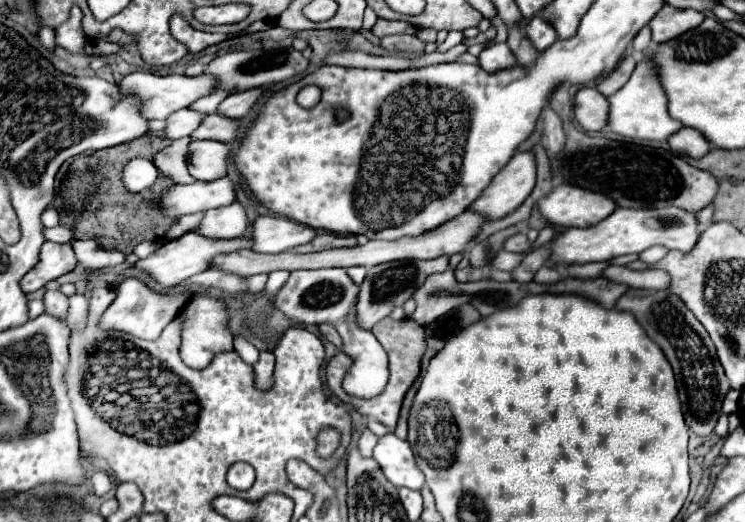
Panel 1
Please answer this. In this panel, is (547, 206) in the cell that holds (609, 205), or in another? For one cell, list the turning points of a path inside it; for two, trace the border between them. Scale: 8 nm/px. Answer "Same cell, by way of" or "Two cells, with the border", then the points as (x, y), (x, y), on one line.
Same cell, by way of (578, 204)

